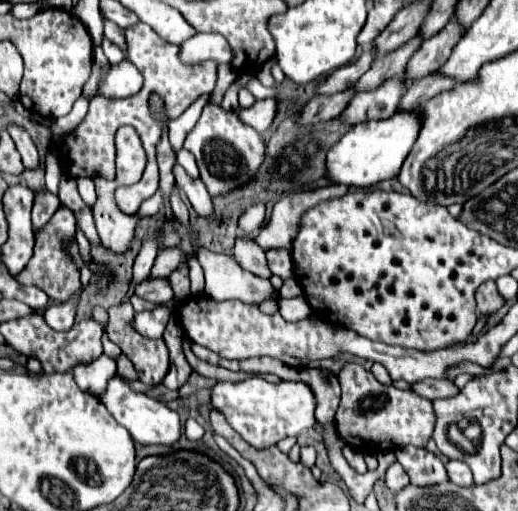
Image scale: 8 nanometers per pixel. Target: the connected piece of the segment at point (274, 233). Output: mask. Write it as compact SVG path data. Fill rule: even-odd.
M328 184L318 190L310 192L290 192L282 200L274 204L272 218L270 222L260 230L260 234L254 238L264 250L268 248L292 248L294 236L298 234L298 224L300 216L304 210L310 206L328 200L328 198L338 198L348 192L348 186L344 184Z

